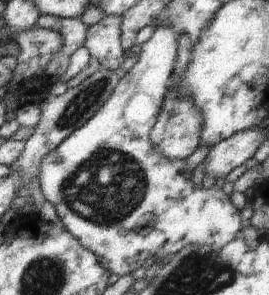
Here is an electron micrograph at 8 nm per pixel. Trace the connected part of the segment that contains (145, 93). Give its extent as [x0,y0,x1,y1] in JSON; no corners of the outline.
[36,19,241,276]

